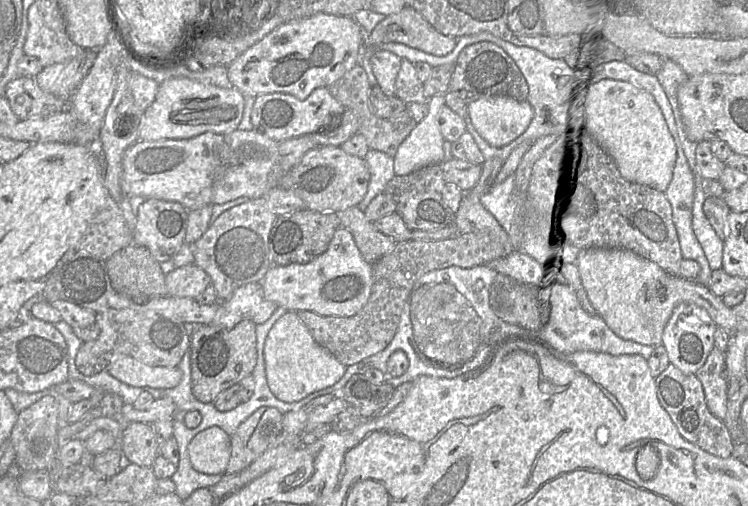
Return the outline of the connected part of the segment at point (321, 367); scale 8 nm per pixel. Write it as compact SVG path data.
M287 311L270 329L264 343L264 360L270 391L278 400L287 403L333 385L346 370L345 365L313 339L295 311Z

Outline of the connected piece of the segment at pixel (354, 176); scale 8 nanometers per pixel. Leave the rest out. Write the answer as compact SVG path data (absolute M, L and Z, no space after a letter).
M316 146L281 177L277 187L292 190L308 210L340 213L363 200L369 180L370 172L364 158L348 154L339 146Z

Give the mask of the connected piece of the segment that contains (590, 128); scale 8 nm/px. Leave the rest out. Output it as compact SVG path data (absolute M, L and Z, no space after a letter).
M614 81L574 101L566 111L567 130L595 141L611 157L622 178L629 183L665 193L673 177L677 147L654 98L630 83Z

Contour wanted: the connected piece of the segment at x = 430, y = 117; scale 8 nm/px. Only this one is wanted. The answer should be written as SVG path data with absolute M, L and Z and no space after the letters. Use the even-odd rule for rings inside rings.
M437 94L427 100L428 113L414 127L400 144L394 156L396 176L408 175L423 167L441 164L444 161L443 138L437 115L445 105L444 94Z

